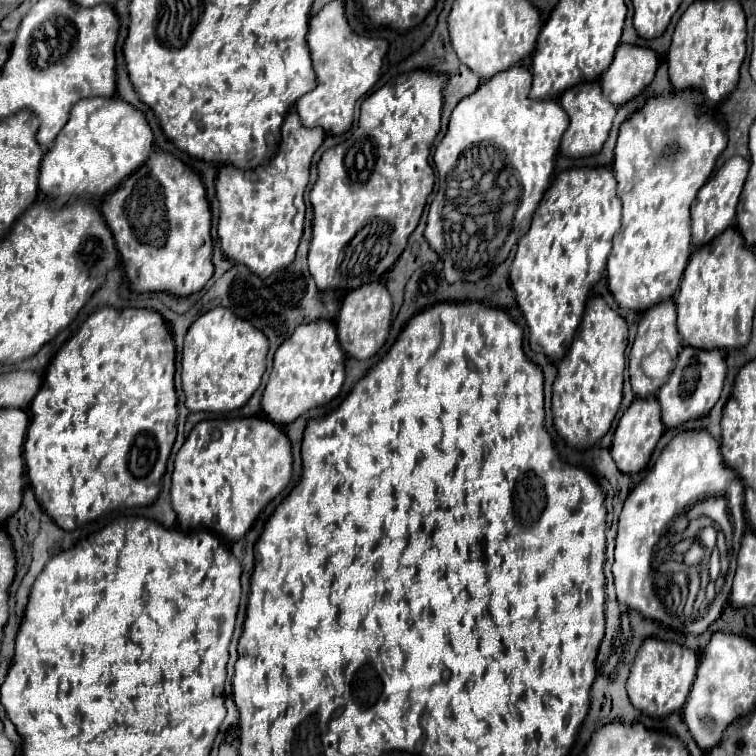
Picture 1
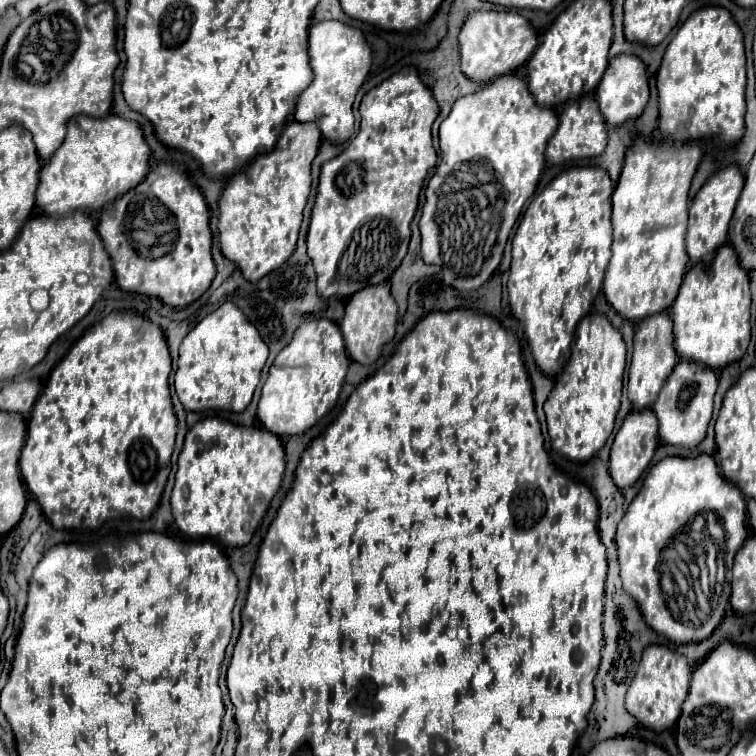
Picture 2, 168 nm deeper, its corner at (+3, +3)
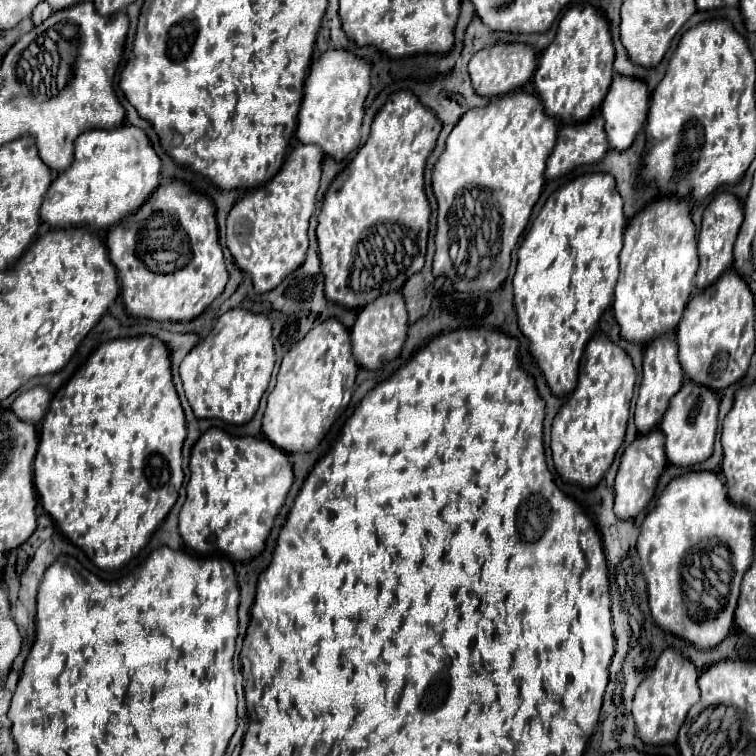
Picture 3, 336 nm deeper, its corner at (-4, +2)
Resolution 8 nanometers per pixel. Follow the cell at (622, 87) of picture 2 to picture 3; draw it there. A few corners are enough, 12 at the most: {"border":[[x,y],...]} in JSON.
{"border":[[615,75],[601,105],[611,149],[625,151],[649,111],[639,77]]}

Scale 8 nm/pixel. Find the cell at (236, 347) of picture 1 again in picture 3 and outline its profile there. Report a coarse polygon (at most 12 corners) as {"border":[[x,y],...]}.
{"border":[[223,313],[181,363],[199,419],[247,423],[275,363],[271,321]]}

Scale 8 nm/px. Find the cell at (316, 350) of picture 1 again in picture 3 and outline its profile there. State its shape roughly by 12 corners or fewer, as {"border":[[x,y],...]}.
{"border":[[315,325],[283,357],[265,437],[313,451],[349,405],[349,329]]}

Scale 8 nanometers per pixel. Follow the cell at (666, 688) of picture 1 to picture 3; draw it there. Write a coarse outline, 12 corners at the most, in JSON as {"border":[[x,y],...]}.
{"border":[[665,649],[637,687],[643,743],[675,743],[699,701],[697,669]]}

